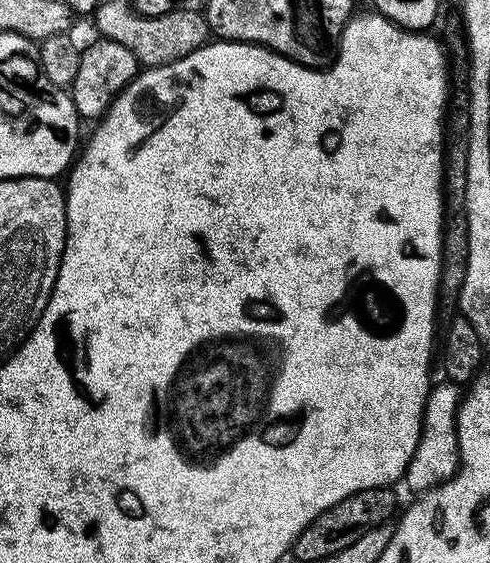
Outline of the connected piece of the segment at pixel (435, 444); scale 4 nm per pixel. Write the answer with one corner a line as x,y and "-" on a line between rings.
450,381
434,384
428,392
425,409
422,413
421,433
418,437
417,449
406,467
404,484
415,491
422,493
431,487
451,478
459,466
459,446
456,435
456,413
463,393
460,386

